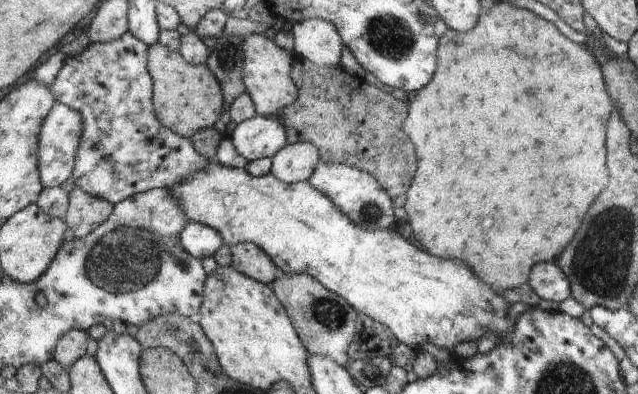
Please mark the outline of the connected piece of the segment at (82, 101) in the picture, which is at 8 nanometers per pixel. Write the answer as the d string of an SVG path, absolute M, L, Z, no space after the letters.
M131 30L128 31L123 37L117 38L113 41L106 41L101 43L93 43L84 54L77 57L70 57L64 65L62 72L58 78L53 82L50 88L55 92L59 103L67 104L74 107L84 115L85 120L85 134L83 144L79 150L79 157L77 158L77 167L73 180L77 186L81 186L87 190L91 195L108 199L113 205L120 204L123 200L130 197L135 197L137 194L148 192L152 189L172 189L177 187L181 182L190 178L194 173L197 173L208 161L204 158L203 154L196 148L193 139L180 136L176 131L168 128L159 117L155 105L155 78L152 76L149 69L151 46L147 42L141 41Z

